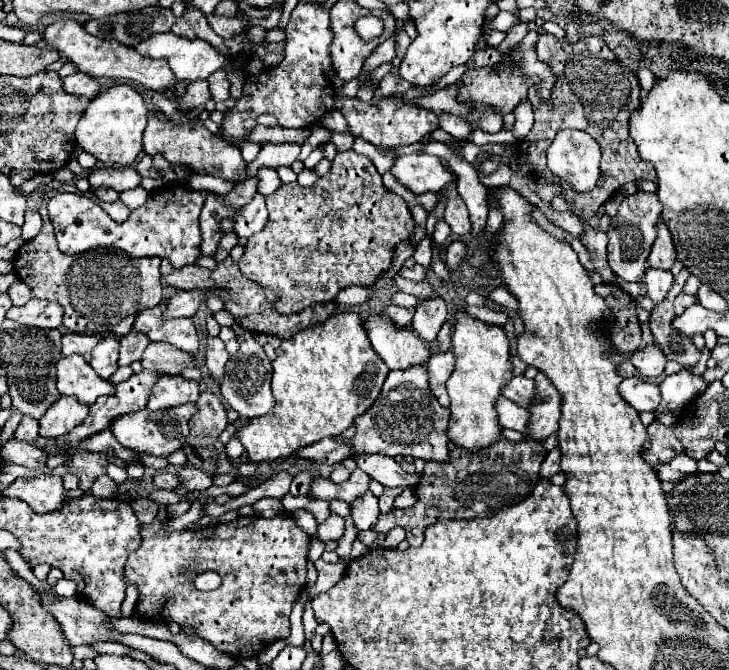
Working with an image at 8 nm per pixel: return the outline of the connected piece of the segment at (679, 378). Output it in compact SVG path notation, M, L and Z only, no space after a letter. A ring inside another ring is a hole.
M683 369L675 375L665 377L665 381L659 385L663 401L659 405L659 411L663 409L681 409L683 405L697 399L701 393L705 393L707 383L703 375L695 375L689 369Z

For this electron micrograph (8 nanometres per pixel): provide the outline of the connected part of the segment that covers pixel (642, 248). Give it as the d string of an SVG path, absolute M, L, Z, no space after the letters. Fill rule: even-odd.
M637 191L635 195L629 195L617 215L611 219L611 227L607 229L607 261L609 267L613 269L613 273L625 281L641 281L647 269L647 255L651 251L651 245L657 237L657 219L661 215L661 203L657 199L657 195L653 193L645 193L645 191Z

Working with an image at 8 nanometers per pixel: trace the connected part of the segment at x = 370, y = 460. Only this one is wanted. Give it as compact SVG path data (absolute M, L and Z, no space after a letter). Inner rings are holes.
M359 455L355 457L361 471L379 481L383 487L417 487L421 483L421 473L409 475L401 465L387 455Z

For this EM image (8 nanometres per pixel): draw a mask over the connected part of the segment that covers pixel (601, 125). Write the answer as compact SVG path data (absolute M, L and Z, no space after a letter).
M541 35L537 41L537 55L541 61L545 61L551 71L557 75L557 83L553 89L553 95L549 101L541 101L535 93L535 87L531 89L531 105L533 105L534 125L529 135L519 143L519 157L529 161L535 169L537 177L551 179L563 186L562 197L573 208L571 201L575 197L575 191L560 182L555 175L551 175L547 167L545 153L561 129L583 129L587 131L603 151L601 165L607 165L607 183L613 183L613 189L617 191L621 185L625 185L631 175L635 179L657 179L657 173L649 167L649 163L643 163L643 159L637 155L637 149L629 145L629 115L641 107L641 85L635 73L625 67L621 61L617 61L615 53L607 47L607 43L601 37L585 37L577 43L569 43L565 39L555 39L553 35Z

